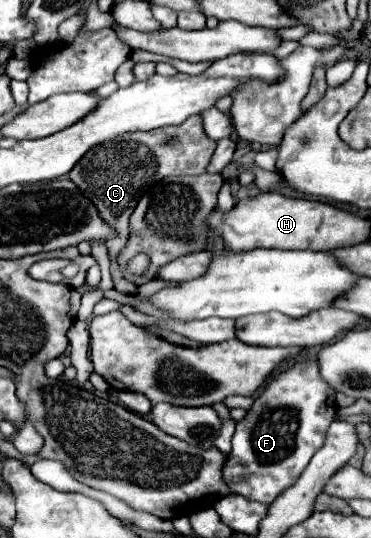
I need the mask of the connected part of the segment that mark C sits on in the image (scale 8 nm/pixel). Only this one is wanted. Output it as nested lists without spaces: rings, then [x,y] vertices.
[[[189,116],[179,126],[155,128],[149,132],[127,132],[125,136],[117,136],[107,140],[105,144],[93,146],[69,172],[69,178],[77,188],[93,202],[99,216],[115,230],[115,238],[105,240],[109,248],[111,260],[111,276],[115,282],[115,290],[121,294],[137,294],[137,286],[121,276],[117,266],[117,254],[127,242],[129,236],[129,218],[133,208],[137,206],[137,198],[147,192],[147,188],[167,176],[185,176],[185,174],[203,174],[217,142],[211,140],[203,130],[201,116]]]

